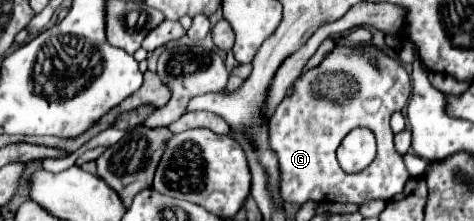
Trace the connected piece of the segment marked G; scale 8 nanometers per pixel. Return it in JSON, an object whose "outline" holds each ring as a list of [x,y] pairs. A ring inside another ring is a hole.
{"outline":[[[336,47],[316,69],[310,69],[304,73],[294,87],[292,97],[286,97],[274,117],[268,123],[268,143],[270,149],[278,157],[280,167],[280,195],[288,203],[366,203],[370,199],[390,199],[398,193],[402,193],[406,181],[410,179],[410,173],[402,161],[402,155],[394,149],[392,143],[392,129],[390,129],[390,117],[396,111],[402,111],[406,107],[406,101],[410,97],[410,77],[406,69],[400,65],[398,59],[388,57],[376,47],[354,47],[358,53],[354,57],[346,57],[346,47]],[[370,57],[378,57],[378,67],[370,65]],[[354,127],[368,127],[374,135],[378,135],[378,155],[376,159],[360,173],[346,173],[338,161],[336,161],[336,149],[340,141],[350,133]]]}

